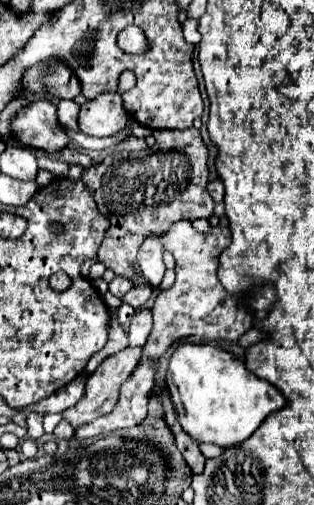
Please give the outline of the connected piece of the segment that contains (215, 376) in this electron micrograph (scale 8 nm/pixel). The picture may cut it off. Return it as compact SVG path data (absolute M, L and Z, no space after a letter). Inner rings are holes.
M191 343L177 347L177 351L173 353L173 357L169 361L169 373L181 395L181 403L183 403L179 421L183 425L185 433L189 433L197 443L215 443L219 447L241 445L245 439L249 439L253 435L253 431L263 423L263 419L267 415L271 415L273 411L279 411L287 403L287 399L281 397L281 391L277 391L277 387L273 387L271 383L253 375L245 367L243 359L239 359L233 353L227 353L219 347L191 345Z

